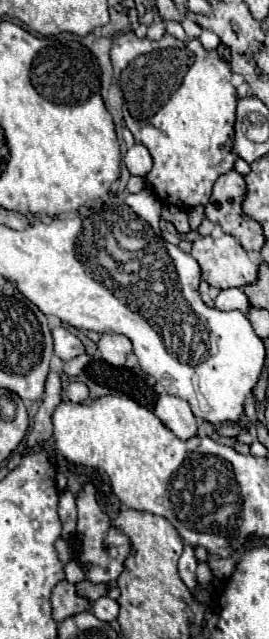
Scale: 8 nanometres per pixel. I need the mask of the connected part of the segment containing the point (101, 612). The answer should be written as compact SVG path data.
M102 596L102 598L98 598L98 600L92 604L94 616L98 616L98 618L104 620L104 622L116 620L116 618L118 618L118 610L120 610L118 602L112 600L110 596Z

